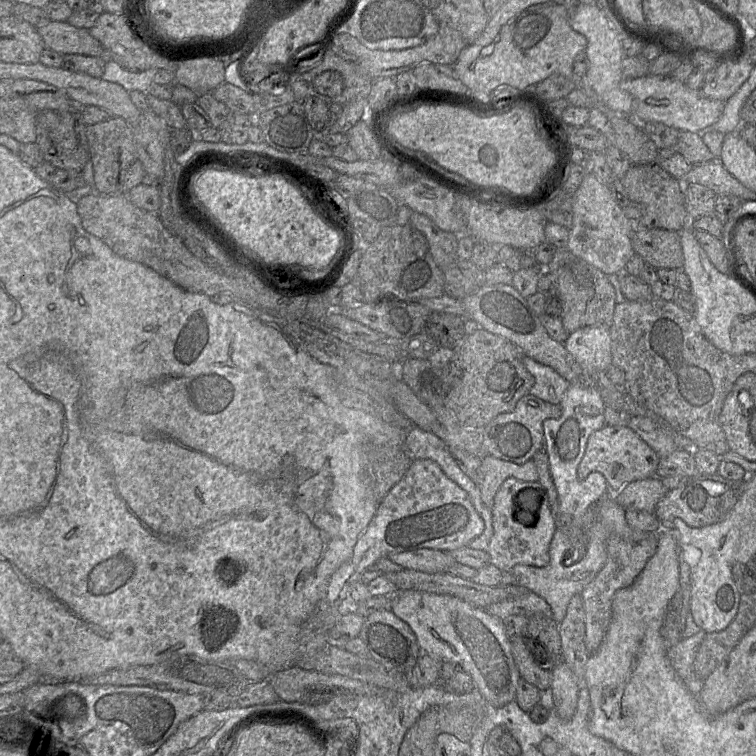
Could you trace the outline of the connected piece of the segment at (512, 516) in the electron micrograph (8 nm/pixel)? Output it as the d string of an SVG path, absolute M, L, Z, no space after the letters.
M513 477L507 478L494 496L491 511L493 535L486 550L490 564L502 571L511 571L518 564L544 567L549 563L548 550L556 530L556 519L550 509L548 494L538 481L525 482Z

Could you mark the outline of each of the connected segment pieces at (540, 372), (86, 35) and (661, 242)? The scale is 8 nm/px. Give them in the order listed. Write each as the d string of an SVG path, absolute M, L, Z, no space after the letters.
M523 356L522 362L535 379L529 394L545 402L559 405L570 383L551 367L543 365L530 357Z
M50 20L45 25L36 27L45 48L61 55L81 54L105 57L105 48L94 38L89 29L78 28L68 21Z
M634 226L632 247L636 254L655 269L682 270L684 257L679 232Z

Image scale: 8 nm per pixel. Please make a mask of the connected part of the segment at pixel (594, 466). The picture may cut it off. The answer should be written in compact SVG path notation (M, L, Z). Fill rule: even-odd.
M625 423L606 425L589 436L585 453L577 468L577 476L584 479L593 471L601 473L607 481L607 493L613 497L626 484L655 476L659 459L652 448Z

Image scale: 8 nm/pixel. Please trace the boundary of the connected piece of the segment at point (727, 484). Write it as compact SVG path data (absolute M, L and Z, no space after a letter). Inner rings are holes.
M717 473L686 477L689 477L686 482L668 490L656 505L654 514L663 530L672 531L675 518L680 518L692 528L721 522L732 510L743 491L744 481L731 481Z

